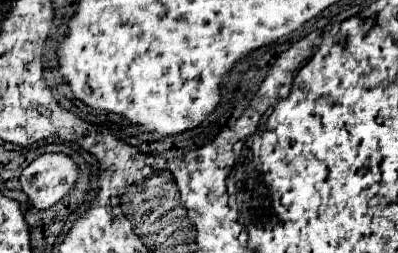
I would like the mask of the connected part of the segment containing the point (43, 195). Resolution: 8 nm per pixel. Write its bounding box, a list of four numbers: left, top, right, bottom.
[20,152,80,210]

